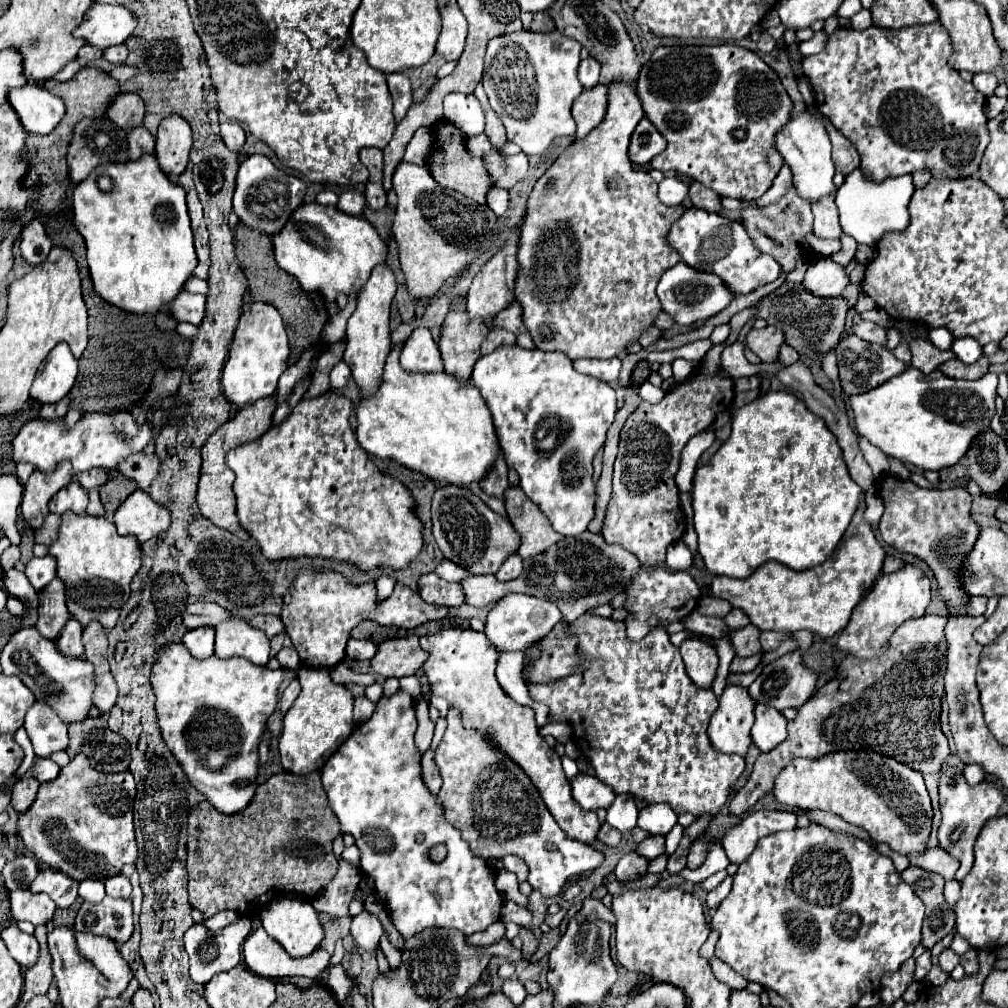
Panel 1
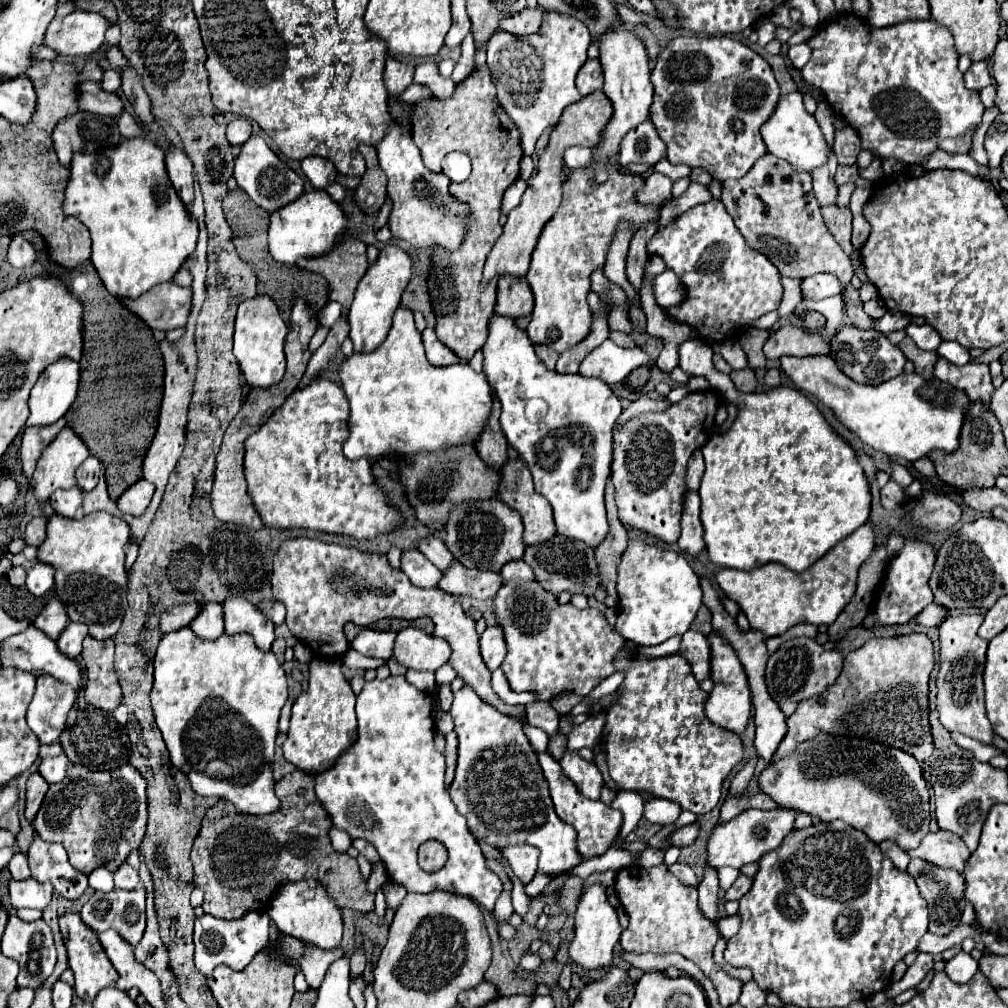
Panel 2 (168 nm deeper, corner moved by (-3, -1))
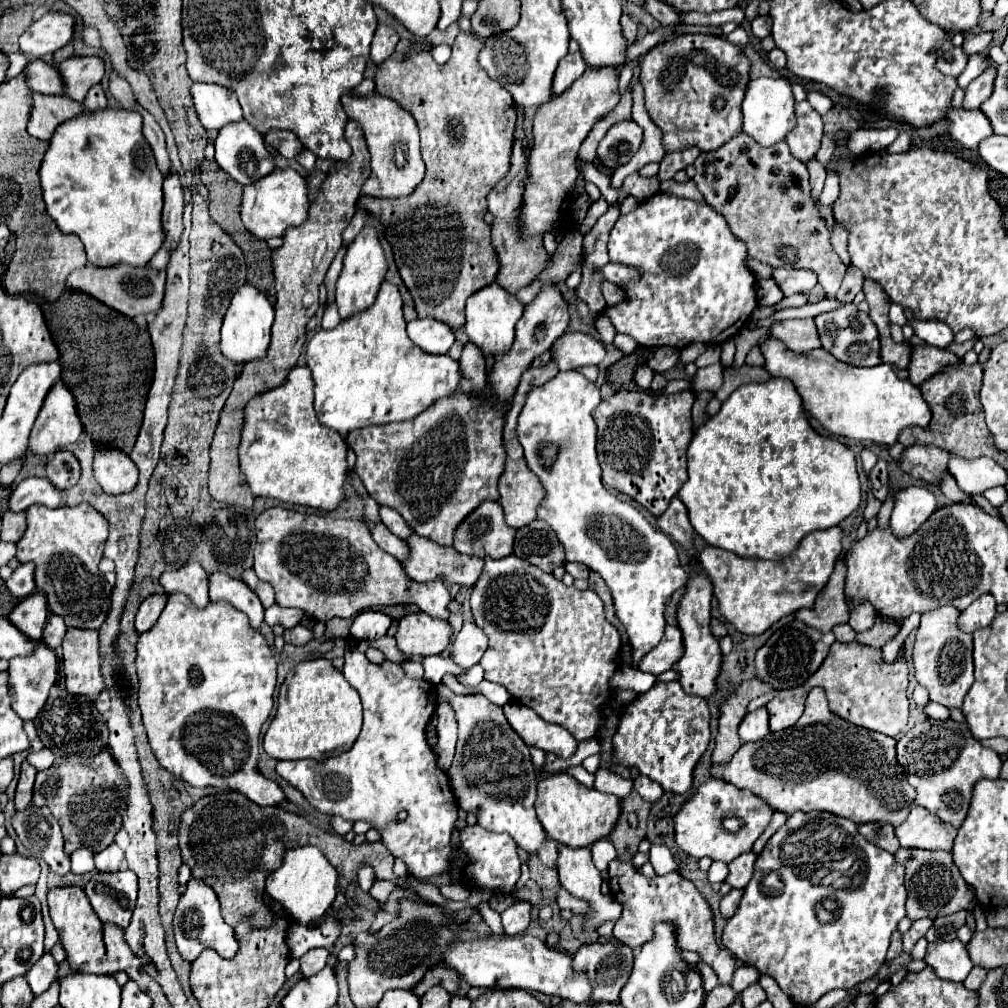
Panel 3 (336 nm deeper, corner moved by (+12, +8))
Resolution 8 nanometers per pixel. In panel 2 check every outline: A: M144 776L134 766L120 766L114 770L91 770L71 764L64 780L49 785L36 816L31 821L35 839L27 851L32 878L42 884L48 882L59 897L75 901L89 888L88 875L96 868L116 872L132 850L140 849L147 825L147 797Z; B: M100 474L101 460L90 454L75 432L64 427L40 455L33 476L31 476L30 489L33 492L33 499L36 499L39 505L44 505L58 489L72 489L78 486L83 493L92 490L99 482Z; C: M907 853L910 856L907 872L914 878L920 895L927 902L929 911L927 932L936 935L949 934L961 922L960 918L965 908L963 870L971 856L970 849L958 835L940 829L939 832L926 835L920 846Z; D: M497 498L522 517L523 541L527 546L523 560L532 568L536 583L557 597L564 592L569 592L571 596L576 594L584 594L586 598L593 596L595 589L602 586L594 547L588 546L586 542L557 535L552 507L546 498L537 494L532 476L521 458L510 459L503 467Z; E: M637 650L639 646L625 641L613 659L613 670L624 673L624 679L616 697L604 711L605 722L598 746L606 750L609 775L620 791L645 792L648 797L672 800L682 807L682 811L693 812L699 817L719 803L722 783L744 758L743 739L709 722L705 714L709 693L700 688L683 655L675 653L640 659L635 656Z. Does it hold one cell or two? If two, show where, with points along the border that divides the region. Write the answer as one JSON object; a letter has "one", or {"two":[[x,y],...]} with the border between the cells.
{"A":{"two":[[36,836],[45,841],[58,842],[65,849],[71,864],[87,875]]},"B":{"two":[[91,455],[75,470],[74,477],[77,485]]},"C":{"two":[[910,859],[918,857],[939,867],[955,869],[962,873]]},"D":{"two":[[556,535],[546,541],[527,547]]},"E":"one"}

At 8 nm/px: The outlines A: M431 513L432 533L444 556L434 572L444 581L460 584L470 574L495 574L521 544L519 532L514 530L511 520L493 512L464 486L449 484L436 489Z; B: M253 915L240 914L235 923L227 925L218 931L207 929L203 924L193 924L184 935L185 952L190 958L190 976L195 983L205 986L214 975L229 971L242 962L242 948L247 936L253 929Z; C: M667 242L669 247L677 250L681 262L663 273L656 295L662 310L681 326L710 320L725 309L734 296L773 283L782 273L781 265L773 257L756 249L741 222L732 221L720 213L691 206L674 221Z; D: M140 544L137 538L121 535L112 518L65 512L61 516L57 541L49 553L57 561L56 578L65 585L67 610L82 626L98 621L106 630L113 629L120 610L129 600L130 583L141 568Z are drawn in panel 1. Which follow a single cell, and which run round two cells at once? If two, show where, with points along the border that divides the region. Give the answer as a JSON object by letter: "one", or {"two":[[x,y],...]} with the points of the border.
{"A":{"two":[[443,558],[452,560],[469,574]]},"B":"one","C":{"two":[[681,262],[692,266],[696,270],[712,272],[734,295]]},"D":"one"}

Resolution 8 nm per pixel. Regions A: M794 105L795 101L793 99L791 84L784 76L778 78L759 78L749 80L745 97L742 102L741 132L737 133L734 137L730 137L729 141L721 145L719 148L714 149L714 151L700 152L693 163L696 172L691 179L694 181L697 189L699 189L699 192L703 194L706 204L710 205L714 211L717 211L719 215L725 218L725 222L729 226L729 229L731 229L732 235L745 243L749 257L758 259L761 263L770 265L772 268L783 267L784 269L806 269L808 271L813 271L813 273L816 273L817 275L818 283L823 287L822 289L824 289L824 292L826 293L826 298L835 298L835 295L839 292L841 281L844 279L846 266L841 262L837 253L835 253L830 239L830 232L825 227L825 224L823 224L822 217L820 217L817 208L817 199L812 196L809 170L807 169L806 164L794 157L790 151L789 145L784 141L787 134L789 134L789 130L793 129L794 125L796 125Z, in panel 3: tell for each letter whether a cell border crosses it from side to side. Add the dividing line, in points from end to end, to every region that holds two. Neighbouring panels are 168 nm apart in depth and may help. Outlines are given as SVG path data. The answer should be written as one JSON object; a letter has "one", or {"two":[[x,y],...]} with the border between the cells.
{"A":{"two":[[741,130],[763,146],[768,146],[778,140],[783,141]]}}

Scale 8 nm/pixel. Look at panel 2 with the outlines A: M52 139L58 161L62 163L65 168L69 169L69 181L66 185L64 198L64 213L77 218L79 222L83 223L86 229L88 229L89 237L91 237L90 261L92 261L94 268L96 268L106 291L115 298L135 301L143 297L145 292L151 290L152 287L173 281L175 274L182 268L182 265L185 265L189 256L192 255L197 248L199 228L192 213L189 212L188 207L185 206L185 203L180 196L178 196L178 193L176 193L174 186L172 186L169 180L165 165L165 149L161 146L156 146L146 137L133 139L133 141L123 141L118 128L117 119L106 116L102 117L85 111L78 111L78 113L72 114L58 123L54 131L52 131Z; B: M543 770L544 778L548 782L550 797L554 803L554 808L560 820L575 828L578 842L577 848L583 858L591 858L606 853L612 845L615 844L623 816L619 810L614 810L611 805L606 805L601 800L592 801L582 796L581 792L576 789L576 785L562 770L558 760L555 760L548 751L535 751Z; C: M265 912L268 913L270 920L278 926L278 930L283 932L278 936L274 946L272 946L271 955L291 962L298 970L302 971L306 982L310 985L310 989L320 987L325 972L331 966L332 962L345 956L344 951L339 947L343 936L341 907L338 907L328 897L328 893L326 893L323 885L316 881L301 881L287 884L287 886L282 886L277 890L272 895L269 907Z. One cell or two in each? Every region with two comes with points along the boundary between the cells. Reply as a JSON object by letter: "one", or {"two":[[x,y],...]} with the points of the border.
{"A":{"two":[[123,141],[118,145],[102,147],[96,153],[77,152],[71,159],[70,169]]},"B":"one","C":{"two":[[283,934],[291,935],[320,949],[338,947]]}}

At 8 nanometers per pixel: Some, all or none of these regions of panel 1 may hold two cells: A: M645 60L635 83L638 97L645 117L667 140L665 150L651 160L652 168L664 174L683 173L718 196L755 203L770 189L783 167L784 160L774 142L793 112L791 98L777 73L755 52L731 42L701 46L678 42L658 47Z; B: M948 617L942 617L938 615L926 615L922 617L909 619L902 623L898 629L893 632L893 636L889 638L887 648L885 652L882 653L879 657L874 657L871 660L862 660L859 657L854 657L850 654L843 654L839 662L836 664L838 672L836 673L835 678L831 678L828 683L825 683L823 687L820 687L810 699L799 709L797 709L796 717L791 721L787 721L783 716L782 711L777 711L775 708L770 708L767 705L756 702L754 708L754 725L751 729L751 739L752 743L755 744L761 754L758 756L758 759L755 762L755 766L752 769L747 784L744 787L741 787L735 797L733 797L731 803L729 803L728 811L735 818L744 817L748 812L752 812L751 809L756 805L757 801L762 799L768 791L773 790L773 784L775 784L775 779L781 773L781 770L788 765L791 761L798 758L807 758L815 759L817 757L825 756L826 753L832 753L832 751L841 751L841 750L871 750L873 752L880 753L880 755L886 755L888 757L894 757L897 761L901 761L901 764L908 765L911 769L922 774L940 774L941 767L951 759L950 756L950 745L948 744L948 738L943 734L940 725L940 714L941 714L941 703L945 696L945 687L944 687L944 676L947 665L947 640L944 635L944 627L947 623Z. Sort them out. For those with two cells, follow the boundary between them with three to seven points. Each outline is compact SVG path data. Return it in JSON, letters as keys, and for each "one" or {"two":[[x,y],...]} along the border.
{"A":"one","B":{"two":[[788,721],[786,723],[786,737],[771,750],[761,754]]}}

